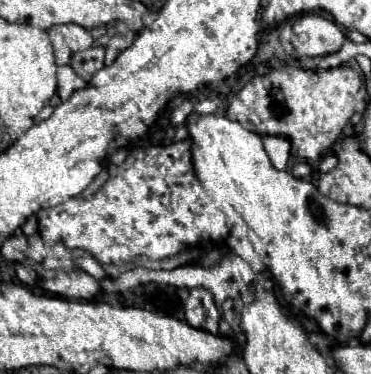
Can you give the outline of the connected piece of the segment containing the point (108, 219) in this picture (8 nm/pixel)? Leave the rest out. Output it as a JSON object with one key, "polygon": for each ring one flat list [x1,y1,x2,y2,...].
{"polygon":[[177,141,167,147,163,145,143,145,129,153,129,157,115,169,111,169,109,179,103,189,91,199,69,199,63,205,39,211,39,233,45,243,63,243,67,249,83,249,93,255,101,265,127,263,129,259,143,255,153,261,175,257,189,245,209,245,217,247,225,241,227,223,221,209,211,201,203,185,195,179,191,167,191,153,187,151,187,141]]}

